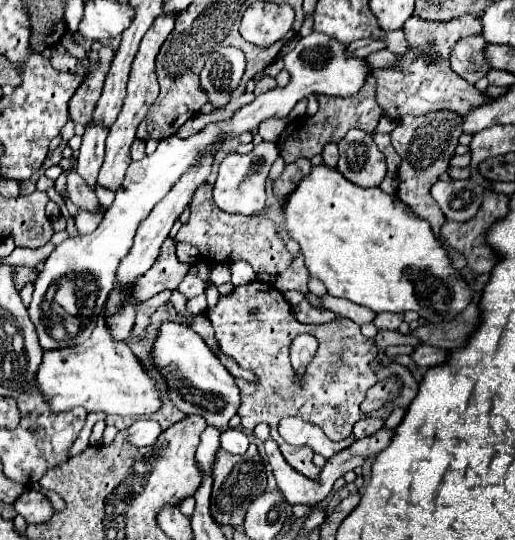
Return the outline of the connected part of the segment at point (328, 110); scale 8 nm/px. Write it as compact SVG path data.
M367 76L363 88L355 96L349 96L347 100L339 100L333 96L317 96L317 100L319 100L319 110L315 116L297 118L293 124L287 126L287 130L283 130L277 146L279 146L281 156L285 158L285 164L295 162L297 158L311 158L315 154L321 154L327 142L339 142L347 134L349 128L363 128L367 132L373 132L377 128L379 118L383 116L383 110L375 102L375 78L373 76Z

